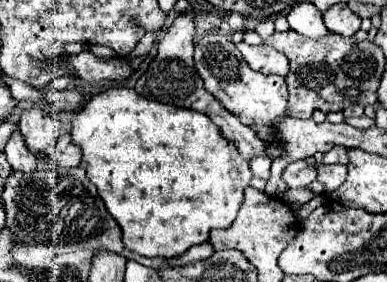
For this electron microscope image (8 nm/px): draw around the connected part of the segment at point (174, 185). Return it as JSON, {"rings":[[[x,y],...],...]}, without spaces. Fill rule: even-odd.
{"rings":[[[109,88],[107,92],[93,96],[85,104],[85,108],[75,114],[71,136],[73,136],[73,142],[77,146],[81,146],[81,150],[83,150],[81,168],[85,168],[87,178],[97,186],[97,190],[101,194],[101,200],[105,202],[109,214],[121,226],[123,244],[129,250],[139,252],[141,256],[149,256],[149,258],[165,258],[165,260],[177,258],[177,256],[185,254],[191,246],[207,242],[209,232],[213,228],[229,228],[233,224],[235,216],[237,216],[239,206],[241,206],[243,190],[247,188],[247,184],[251,180],[251,170],[249,170],[247,160],[241,158],[241,154],[237,154],[237,150],[233,150],[233,144],[227,138],[221,138],[221,132],[217,130],[217,126],[213,126],[213,122],[209,122],[209,118],[205,118],[205,114],[195,112],[195,110],[181,110],[181,108],[175,108],[175,106],[169,106],[169,104],[161,104],[161,102],[141,98],[139,94],[135,94],[133,88]]]}

